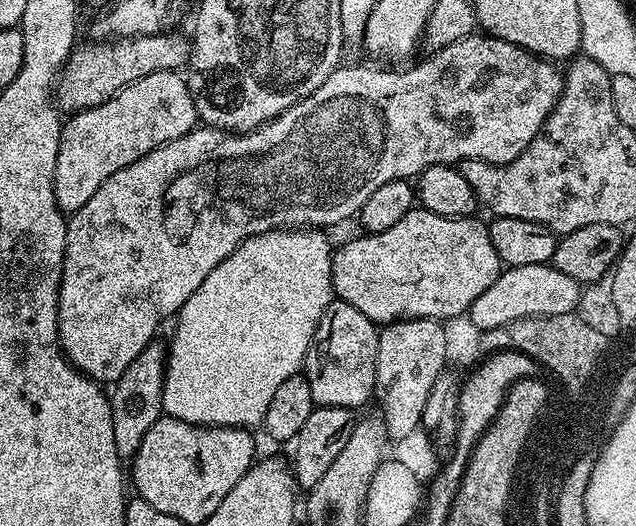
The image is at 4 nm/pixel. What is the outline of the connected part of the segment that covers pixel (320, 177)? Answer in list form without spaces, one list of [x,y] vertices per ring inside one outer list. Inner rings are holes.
[[[471,35],[452,43],[443,49],[435,49],[429,54],[427,61],[419,63],[415,69],[406,69],[403,73],[393,73],[390,69],[373,69],[370,65],[346,65],[336,68],[320,87],[308,99],[296,103],[272,119],[268,125],[252,129],[249,133],[228,133],[225,129],[195,127],[185,137],[169,141],[166,145],[148,151],[136,163],[116,171],[69,218],[66,227],[66,254],[62,264],[62,281],[58,285],[58,344],[67,361],[86,377],[99,383],[113,383],[128,371],[128,363],[144,351],[148,342],[155,340],[158,324],[165,317],[173,318],[179,309],[184,307],[186,300],[212,275],[212,271],[236,247],[240,247],[250,237],[267,233],[270,229],[288,229],[291,227],[326,227],[322,225],[338,225],[341,221],[353,218],[368,203],[368,195],[376,191],[376,187],[384,187],[389,181],[417,178],[428,167],[433,165],[457,166],[464,161],[487,161],[493,165],[506,165],[514,161],[536,139],[543,123],[553,111],[554,104],[562,93],[563,74],[553,69],[549,60],[536,53],[530,53],[519,45],[508,43],[499,37],[489,35]]]

